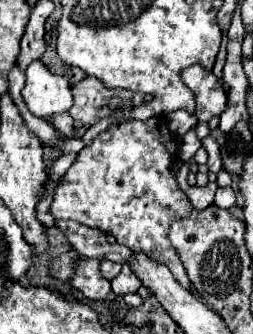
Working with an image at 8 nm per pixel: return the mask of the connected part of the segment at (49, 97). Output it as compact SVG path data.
M33 60L25 70L27 82L21 96L31 114L43 118L65 112L73 106L71 86L63 76L51 74L41 60Z

